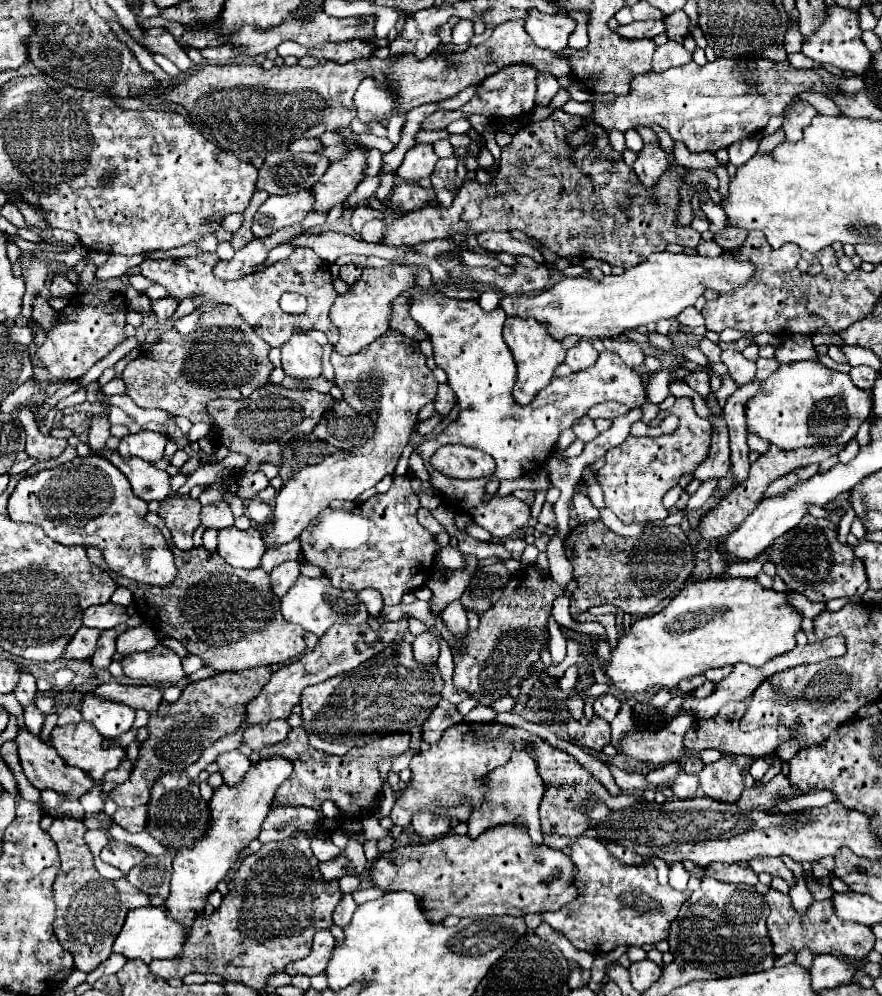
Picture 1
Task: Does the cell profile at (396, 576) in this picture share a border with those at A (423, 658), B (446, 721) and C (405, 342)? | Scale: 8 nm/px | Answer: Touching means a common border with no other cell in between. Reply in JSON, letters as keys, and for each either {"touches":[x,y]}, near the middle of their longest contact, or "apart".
{"A":"apart","B":"apart","C":{"touches":[313,519]}}

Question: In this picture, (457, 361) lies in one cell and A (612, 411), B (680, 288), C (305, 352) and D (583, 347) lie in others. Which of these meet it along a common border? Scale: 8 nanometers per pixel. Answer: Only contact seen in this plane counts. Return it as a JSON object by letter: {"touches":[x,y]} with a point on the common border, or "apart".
{"A":{"touches":[608,401]},"B":{"touches":[503,310]},"C":"apart","D":{"touches":[590,365]}}

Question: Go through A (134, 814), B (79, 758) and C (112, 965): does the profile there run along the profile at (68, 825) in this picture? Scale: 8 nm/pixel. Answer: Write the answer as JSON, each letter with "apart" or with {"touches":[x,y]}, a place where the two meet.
{"A":"apart","B":"apart","C":{"touches":[100,963]}}

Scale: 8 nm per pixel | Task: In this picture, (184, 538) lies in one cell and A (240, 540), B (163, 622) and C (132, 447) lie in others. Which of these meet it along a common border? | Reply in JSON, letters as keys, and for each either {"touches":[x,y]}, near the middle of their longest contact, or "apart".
{"A":"apart","B":{"touches":[183,549]},"C":"apart"}

